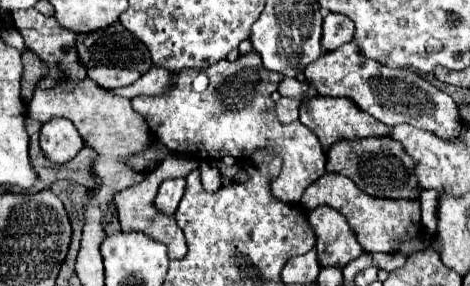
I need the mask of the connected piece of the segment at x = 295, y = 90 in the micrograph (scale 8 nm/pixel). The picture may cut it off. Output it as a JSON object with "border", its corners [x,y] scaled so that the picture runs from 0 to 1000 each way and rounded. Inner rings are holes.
{"border":[[[604,273],[591,301],[596,336],[609,343],[638,343],[638,350],[655,350],[651,322],[655,322],[655,294],[651,287],[634,287],[630,273]]]}

